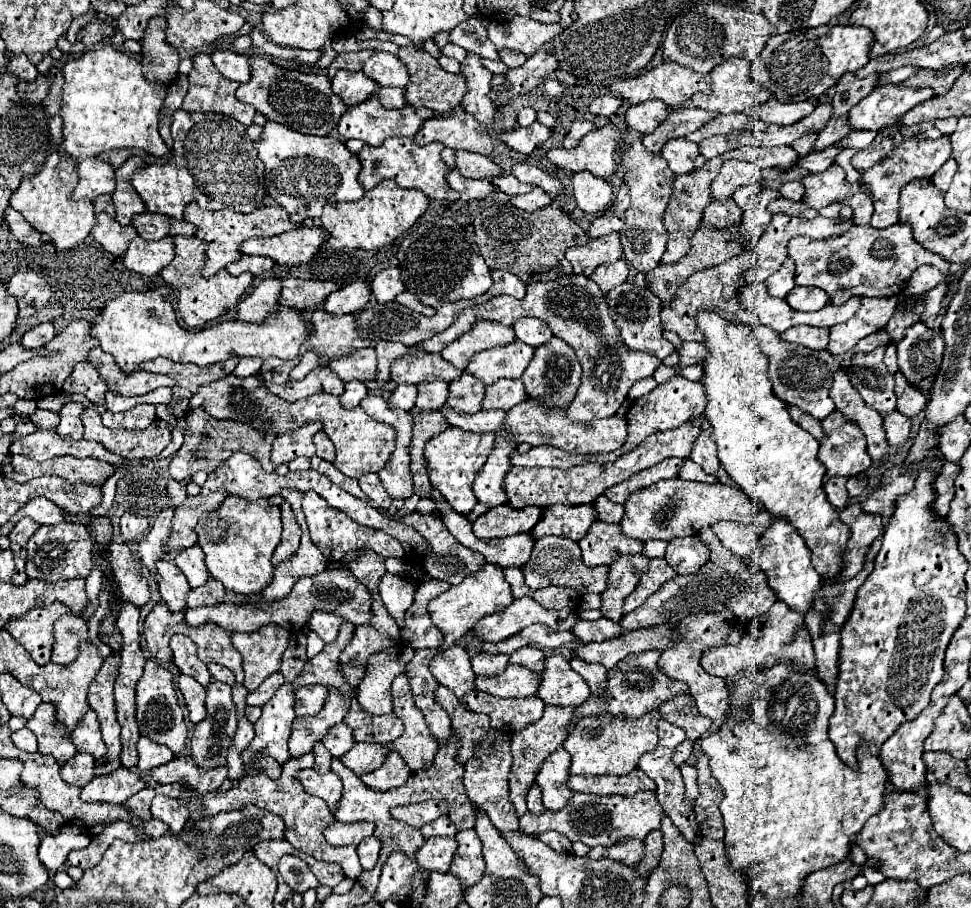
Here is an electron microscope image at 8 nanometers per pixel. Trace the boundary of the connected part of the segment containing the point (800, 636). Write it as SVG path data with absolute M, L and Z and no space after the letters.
M776 601L774 607L752 619L746 627L746 633L742 635L740 643L736 645L720 645L708 653L702 655L702 667L710 675L722 677L722 679L732 679L740 671L754 667L754 669L768 669L774 667L776 663L788 663L790 671L814 671L814 651L812 651L812 641L804 625L804 615L790 611L786 603Z

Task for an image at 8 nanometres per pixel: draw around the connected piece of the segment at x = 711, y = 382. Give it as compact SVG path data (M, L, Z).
M706 311L696 315L698 329L706 335L706 347L710 349L710 355L704 363L704 387L708 395L706 405L706 419L712 425L712 439L718 445L718 459L720 465L726 469L730 479L754 501L760 501L766 511L776 519L786 519L806 541L806 545L812 551L812 565L822 575L824 581L834 581L842 571L842 557L844 547L850 539L848 525L844 525L838 517L838 511L828 503L826 491L824 491L824 465L818 461L818 447L820 443L802 427L798 427L786 409L786 403L782 403L770 387L770 381L766 377L768 359L762 355L754 335L748 327L738 327L728 321L724 321L718 313Z

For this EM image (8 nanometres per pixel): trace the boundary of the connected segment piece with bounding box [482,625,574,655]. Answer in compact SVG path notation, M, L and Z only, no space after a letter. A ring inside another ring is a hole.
M530 625L530 627L522 629L520 633L508 637L504 641L498 641L498 643L484 641L482 651L484 653L506 653L506 655L510 655L524 645L538 645L538 647L558 649L562 643L568 643L572 639L574 639L574 635L570 631L552 631L544 625Z

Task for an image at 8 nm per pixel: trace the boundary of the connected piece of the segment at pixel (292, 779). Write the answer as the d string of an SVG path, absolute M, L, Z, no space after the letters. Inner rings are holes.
M308 753L308 755L302 755L298 759L290 759L288 763L284 763L282 767L282 775L280 779L268 779L264 773L260 775L248 775L246 779L242 781L236 781L232 785L232 789L226 793L226 795L218 795L216 791L212 793L206 793L202 795L202 801L204 801L204 815L210 817L210 815L216 815L216 813L222 813L222 811L232 811L232 809L244 809L248 805L254 805L258 809L264 809L264 811L270 811L270 813L276 813L284 819L286 823L286 831L284 831L284 837L298 849L298 851L304 851L306 855L312 855L314 859L320 859L320 861L330 861L330 863L338 863L342 867L342 871L346 873L348 879L358 879L358 875L364 871L362 865L360 865L360 859L358 859L358 851L354 845L350 847L332 847L326 839L324 839L324 829L334 823L334 813L328 809L328 805L318 799L318 797L312 797L304 791L304 787L300 787L298 783L298 773L302 769L308 769L314 765L314 757Z

